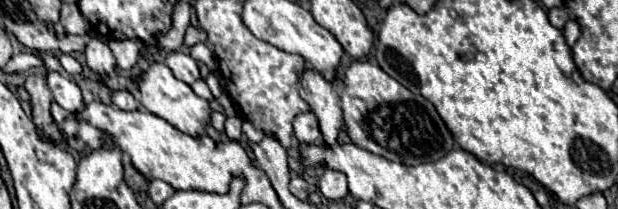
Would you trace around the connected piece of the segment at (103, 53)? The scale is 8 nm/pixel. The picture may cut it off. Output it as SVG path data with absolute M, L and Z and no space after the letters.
M99 38L89 40L89 44L85 48L85 56L87 56L87 66L93 72L97 72L101 76L115 72L115 58L113 58L113 52L107 42L103 42Z

